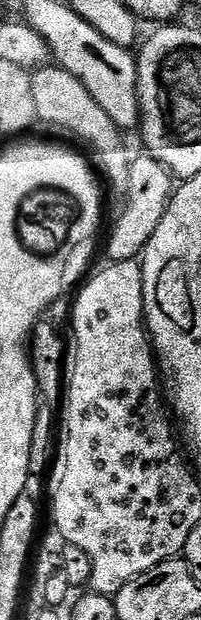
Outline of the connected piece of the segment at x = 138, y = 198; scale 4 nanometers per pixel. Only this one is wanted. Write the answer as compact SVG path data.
M142 153L142 156L140 156L139 159L137 156L136 163L137 166L135 166L130 172L130 185L128 188L128 196L130 195L130 200L127 201L126 208L124 208L122 211L122 216L120 216L119 219L115 221L114 228L112 228L110 231L110 240L108 240L107 243L105 240L104 243L104 251L106 247L107 255L105 258L111 263L119 263L120 261L128 261L129 259L138 259L139 256L141 256L142 252L145 251L146 246L148 245L148 241L152 241L152 233L156 233L156 225L160 225L160 221L164 217L164 213L166 212L166 210L168 209L168 205L170 204L170 196L176 187L175 180L172 178L170 170L167 169L166 166L164 166L160 161L156 161L152 156L150 156L149 153Z

